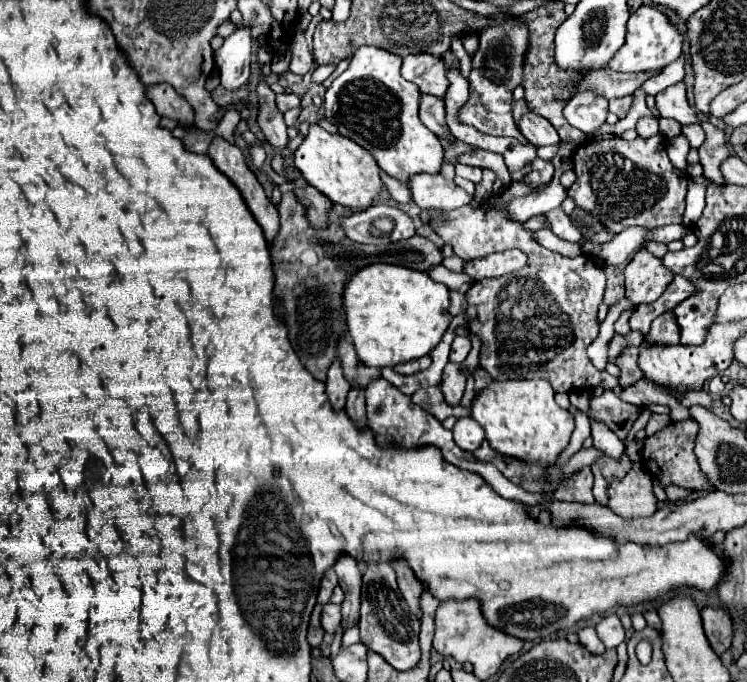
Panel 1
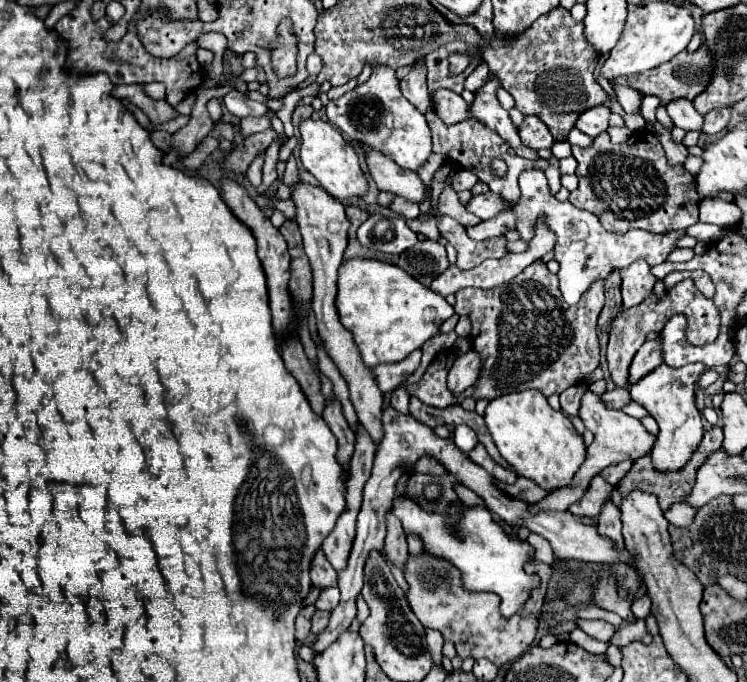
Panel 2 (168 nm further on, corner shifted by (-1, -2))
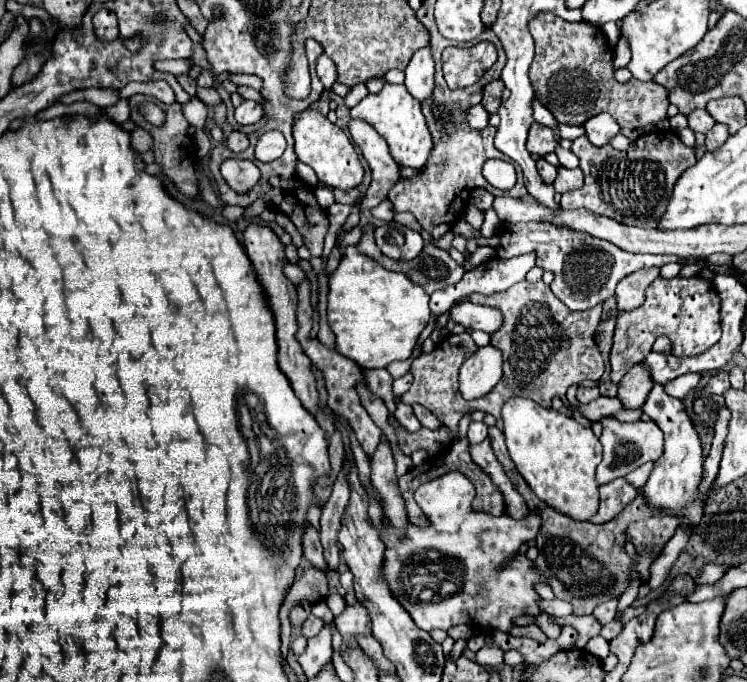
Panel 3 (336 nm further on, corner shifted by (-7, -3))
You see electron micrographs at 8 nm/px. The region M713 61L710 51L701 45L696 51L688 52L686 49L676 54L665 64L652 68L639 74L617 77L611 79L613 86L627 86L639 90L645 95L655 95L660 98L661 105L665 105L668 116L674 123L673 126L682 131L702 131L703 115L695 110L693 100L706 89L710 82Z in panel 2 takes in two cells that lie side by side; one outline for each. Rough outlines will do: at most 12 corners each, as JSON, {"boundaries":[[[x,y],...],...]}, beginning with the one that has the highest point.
{"boundaries":[[[701,45],[656,68],[611,79],[660,98],[693,101],[708,86],[713,61]],[[677,98],[665,104],[673,126],[702,131],[703,115],[693,101]]]}

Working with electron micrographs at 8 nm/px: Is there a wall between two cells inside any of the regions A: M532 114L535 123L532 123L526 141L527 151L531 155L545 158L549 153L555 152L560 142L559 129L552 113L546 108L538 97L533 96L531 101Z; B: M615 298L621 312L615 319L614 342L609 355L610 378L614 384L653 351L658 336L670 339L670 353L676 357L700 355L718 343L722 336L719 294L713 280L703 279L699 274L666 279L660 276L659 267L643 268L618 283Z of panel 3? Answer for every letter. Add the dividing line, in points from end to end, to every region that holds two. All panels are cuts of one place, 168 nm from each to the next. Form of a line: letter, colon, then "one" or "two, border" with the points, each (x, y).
A: two, border (535, 122), (547, 125), (554, 132), (557, 142)
B: two, border (659, 276), (645, 289), (642, 304), (621, 312)

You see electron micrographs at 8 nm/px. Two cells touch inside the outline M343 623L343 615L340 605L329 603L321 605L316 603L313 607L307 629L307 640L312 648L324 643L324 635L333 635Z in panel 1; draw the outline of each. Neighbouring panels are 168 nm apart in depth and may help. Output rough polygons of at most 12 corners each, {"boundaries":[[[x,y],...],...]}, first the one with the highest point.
{"boundaries":[[[323,605],[321,629],[333,635],[343,623],[340,605]],[[323,605],[313,607],[307,629],[307,640],[312,648],[324,643],[320,616]]]}

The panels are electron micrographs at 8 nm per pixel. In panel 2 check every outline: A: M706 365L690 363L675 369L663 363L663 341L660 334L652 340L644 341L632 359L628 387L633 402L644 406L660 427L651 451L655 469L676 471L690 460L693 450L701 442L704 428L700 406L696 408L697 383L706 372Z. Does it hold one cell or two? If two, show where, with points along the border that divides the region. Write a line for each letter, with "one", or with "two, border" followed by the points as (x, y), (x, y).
A: two, border (662, 363), (645, 375), (628, 385)

